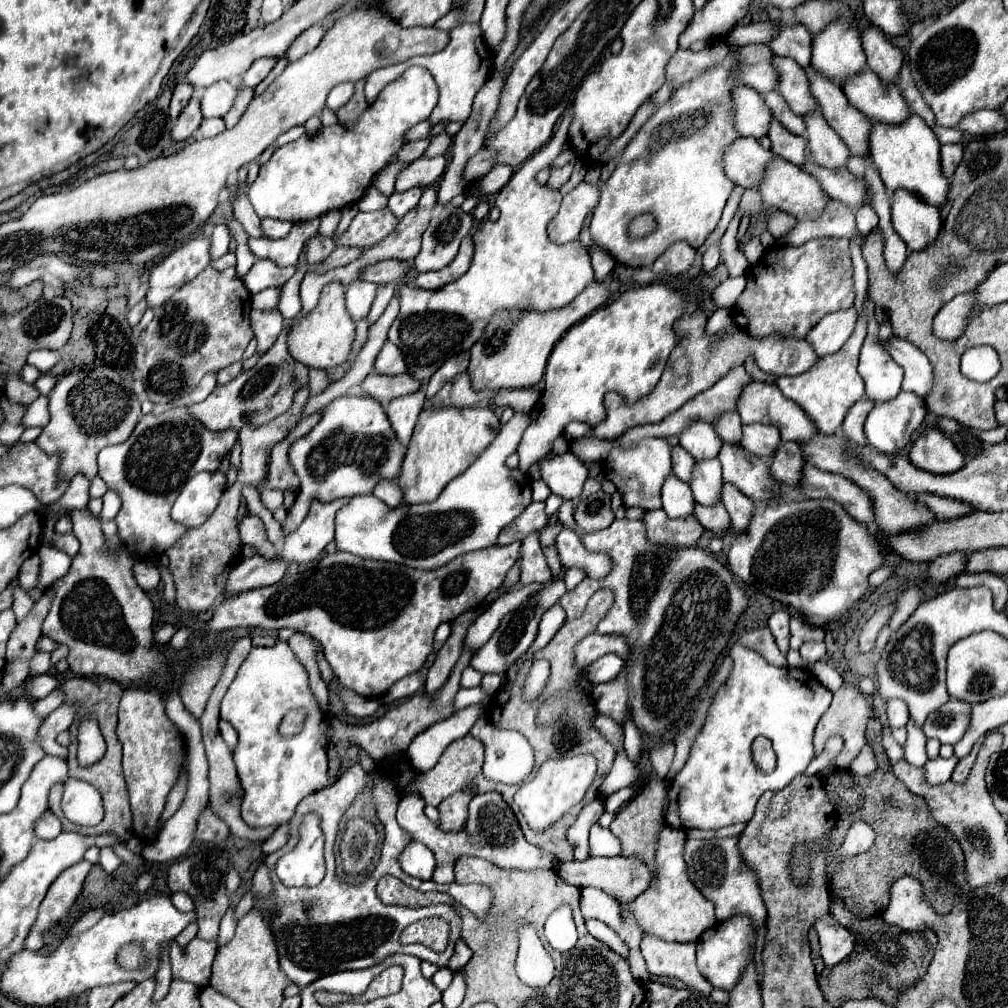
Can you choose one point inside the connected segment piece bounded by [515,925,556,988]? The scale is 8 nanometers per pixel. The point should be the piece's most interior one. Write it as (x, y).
(535, 972)

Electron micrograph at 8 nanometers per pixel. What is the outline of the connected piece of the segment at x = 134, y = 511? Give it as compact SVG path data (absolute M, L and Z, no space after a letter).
M188 406L168 408L142 416L132 436L120 446L108 446L98 454L100 478L108 488L118 488L122 510L118 512L116 526L118 538L126 544L138 546L140 556L154 556L166 552L188 528L172 520L170 510L184 486L184 480L206 470L218 470L222 458L232 450L238 440L236 430L212 432L188 414Z

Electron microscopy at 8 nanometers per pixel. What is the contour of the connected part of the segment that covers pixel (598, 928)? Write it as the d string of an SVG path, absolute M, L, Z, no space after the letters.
M586 920L586 930L596 938L600 940L602 944L606 944L610 950L618 952L618 954L628 954L628 948L626 944L618 938L618 934L614 930L610 930L606 924L598 922L598 920Z

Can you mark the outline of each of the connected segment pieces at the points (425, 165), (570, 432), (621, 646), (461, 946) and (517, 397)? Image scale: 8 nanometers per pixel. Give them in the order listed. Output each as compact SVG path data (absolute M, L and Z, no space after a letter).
M436 156L436 158L418 158L408 168L404 168L398 178L396 178L396 192L404 192L408 188L420 186L426 188L434 184L446 168L446 156Z
M572 422L572 424L568 424L563 431L563 436L566 440L576 440L582 438L582 436L586 436L586 434L590 434L590 430L592 430L592 426L590 424L584 424L584 422Z
M594 632L592 636L582 638L574 648L576 666L582 670L586 664L598 660L600 656L604 656L608 652L616 652L626 662L630 656L630 644L628 644L626 636L602 636L602 634Z
M461 938L456 942L455 952L449 961L448 967L454 972L459 971L468 963L472 955L472 950Z
M524 388L524 390L500 390L494 392L494 404L496 406L510 406L514 412L530 412L534 404L540 398L540 390Z

